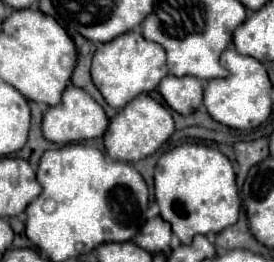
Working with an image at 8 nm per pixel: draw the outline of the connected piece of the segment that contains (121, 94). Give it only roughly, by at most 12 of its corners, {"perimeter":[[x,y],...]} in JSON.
{"perimeter":[[142,33],[102,43],[92,81],[124,109],[168,75],[166,53]]}

